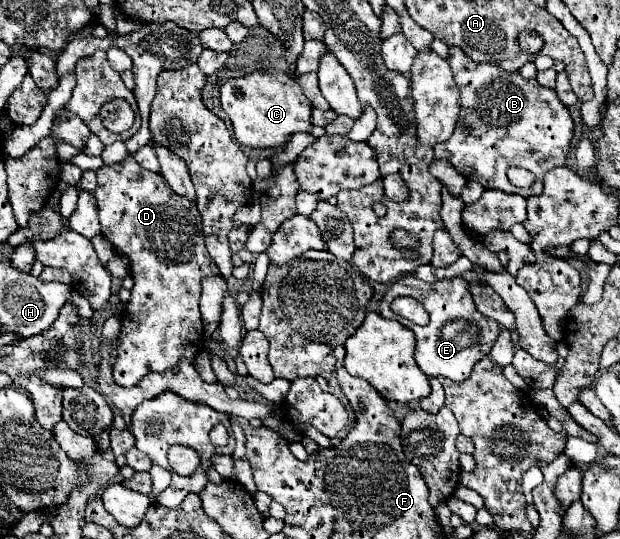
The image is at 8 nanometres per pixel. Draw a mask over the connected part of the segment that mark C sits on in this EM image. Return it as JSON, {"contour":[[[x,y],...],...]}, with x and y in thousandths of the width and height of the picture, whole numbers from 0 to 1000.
{"contour":[[[405,134],[392,145],[373,145],[356,160],[356,200],[376,230],[385,267],[402,275],[437,275],[463,263],[469,249],[502,241],[502,193],[485,171],[479,148],[463,134]]]}

